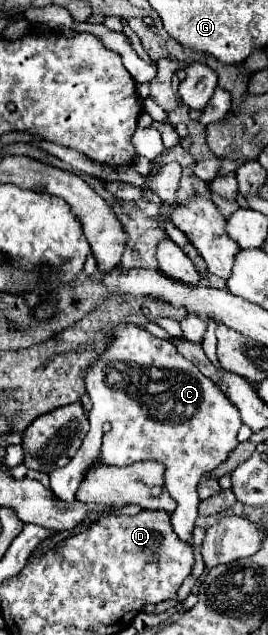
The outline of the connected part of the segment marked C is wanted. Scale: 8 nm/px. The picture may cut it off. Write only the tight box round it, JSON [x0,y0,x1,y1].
[85,322,243,544]

